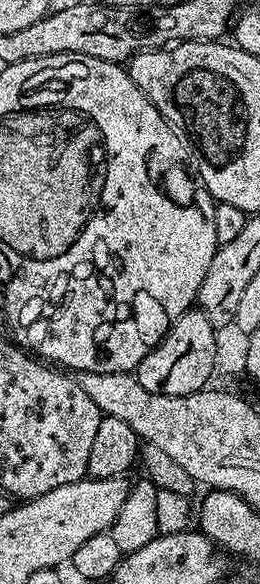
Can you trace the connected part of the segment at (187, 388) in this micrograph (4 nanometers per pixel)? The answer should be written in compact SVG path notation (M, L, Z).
M191 308L185 310L181 316L170 326L170 331L160 340L160 344L156 344L156 348L152 348L148 352L148 356L144 356L144 360L140 360L137 368L138 379L143 388L148 388L148 392L156 392L160 396L188 396L195 394L198 390L207 389L210 377L215 377L214 359L216 336L215 327L208 320L208 316L203 310Z

